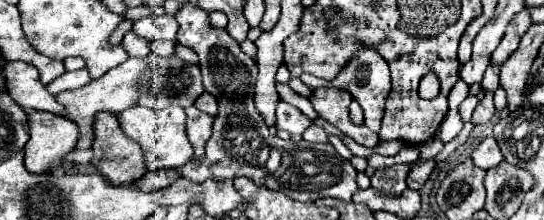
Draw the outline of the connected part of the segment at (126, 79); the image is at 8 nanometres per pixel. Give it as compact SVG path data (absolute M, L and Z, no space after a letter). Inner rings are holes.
M130 57L128 61L124 61L122 65L118 65L116 69L110 69L106 75L102 75L100 79L90 81L88 85L80 87L80 89L72 89L72 91L62 91L56 95L56 101L60 105L66 107L68 111L68 119L72 119L78 125L80 131L80 143L76 145L76 149L90 149L92 147L92 123L94 123L94 115L98 111L114 111L120 113L128 107L132 107L138 99L138 91L136 91L136 83L140 79L140 75L144 73L144 59L136 59Z

